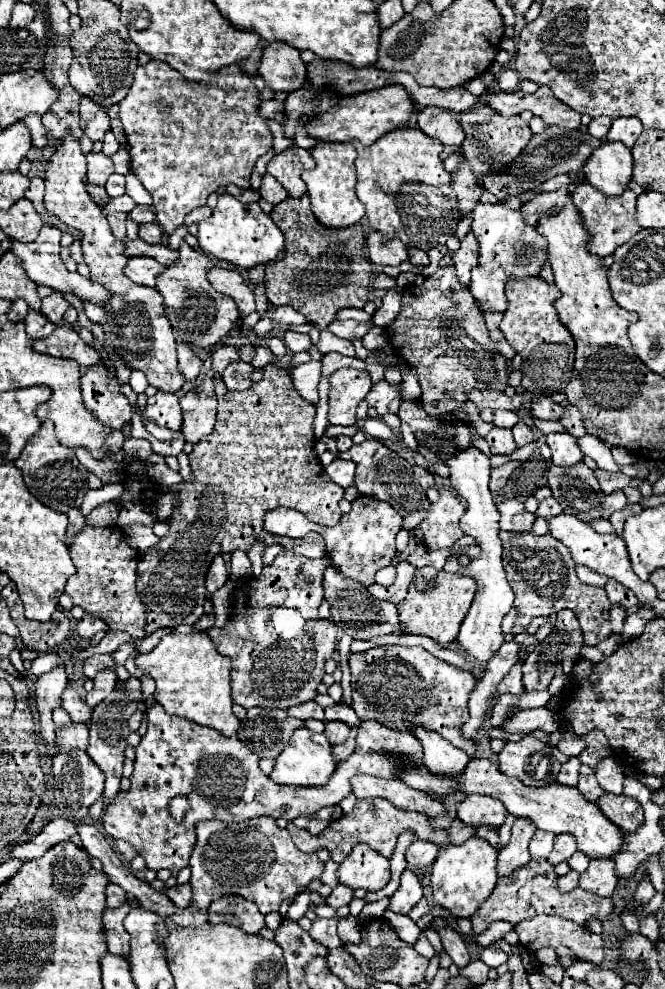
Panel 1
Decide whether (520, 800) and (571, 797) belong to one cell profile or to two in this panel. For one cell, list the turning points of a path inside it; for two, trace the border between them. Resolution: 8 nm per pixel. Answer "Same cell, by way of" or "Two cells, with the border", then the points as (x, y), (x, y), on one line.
Same cell, by way of (535, 809), (548, 803)

